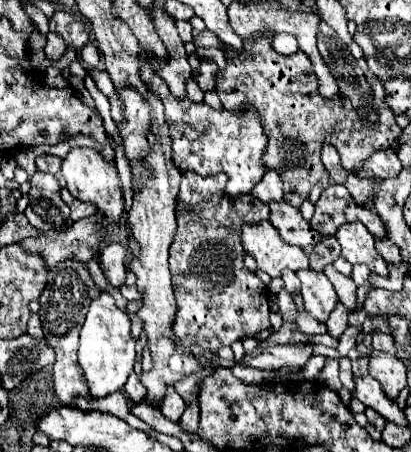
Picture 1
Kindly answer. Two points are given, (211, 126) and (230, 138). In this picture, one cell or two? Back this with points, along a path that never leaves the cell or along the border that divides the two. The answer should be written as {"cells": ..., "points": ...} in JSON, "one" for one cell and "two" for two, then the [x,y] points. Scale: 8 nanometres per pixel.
{"cells":"one","points":[[221,140]]}

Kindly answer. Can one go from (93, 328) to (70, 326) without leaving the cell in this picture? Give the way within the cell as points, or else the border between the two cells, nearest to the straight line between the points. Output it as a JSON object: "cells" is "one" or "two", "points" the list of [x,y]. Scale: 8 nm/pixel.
{"cells":"two","points":[[95,400],[95,397],[90,393],[84,372],[81,370],[78,361],[78,349],[80,331],[84,324],[89,304],[101,291]]}

